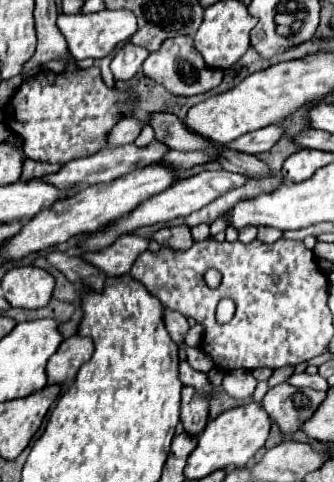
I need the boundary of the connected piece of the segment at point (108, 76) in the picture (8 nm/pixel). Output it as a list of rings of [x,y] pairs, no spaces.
[[[126,42],[120,43],[110,54],[100,60],[100,71],[105,84],[109,88],[115,86],[115,80],[110,70],[110,63],[117,52],[126,44]]]

